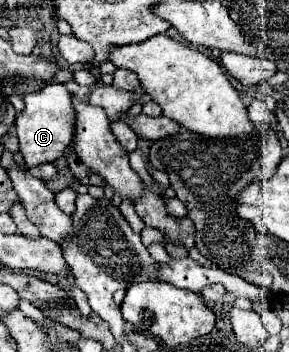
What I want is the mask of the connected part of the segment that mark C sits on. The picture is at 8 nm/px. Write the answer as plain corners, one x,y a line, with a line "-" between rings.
46,85
40,93
32,93
24,97
26,109
16,117
16,129
20,139
20,153
24,155
24,161
28,167
36,167
42,163
52,163
66,147
72,143
72,119
76,119
72,111
72,93
60,85

